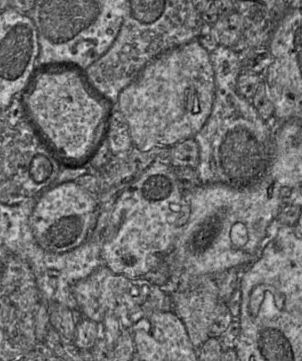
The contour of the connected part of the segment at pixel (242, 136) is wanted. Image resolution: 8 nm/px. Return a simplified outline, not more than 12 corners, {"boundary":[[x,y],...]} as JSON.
{"boundary":[[219,44],[215,95],[193,137],[202,184],[248,187],[273,125],[237,92],[242,61]]}

